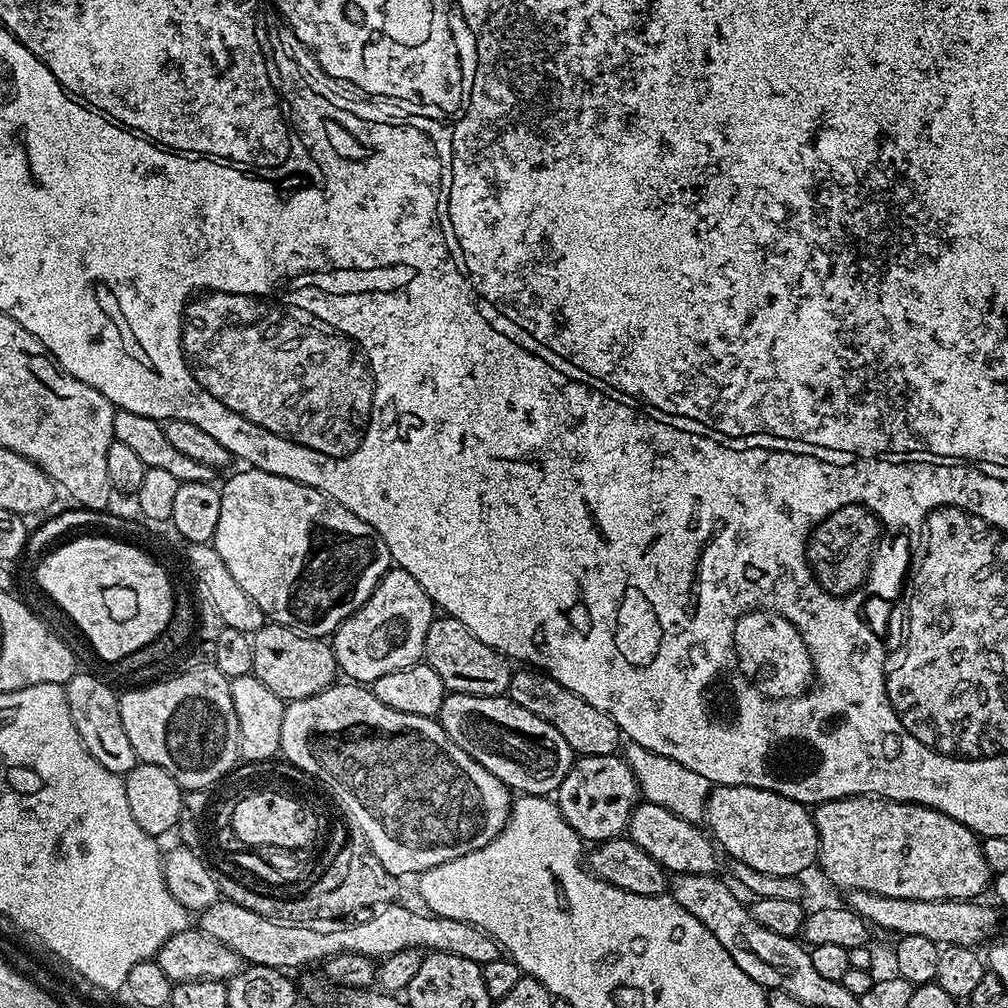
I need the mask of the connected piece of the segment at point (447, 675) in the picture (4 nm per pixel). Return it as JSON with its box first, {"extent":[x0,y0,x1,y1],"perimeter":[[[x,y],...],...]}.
{"extent":[422,614,514,696],"perimeter":[[[447,614],[437,615],[430,630],[426,630],[422,660],[430,666],[430,670],[434,670],[434,674],[438,674],[438,678],[442,678],[442,686],[449,693],[471,696],[505,695],[514,671],[509,657],[474,638],[474,634],[470,634],[462,622]]]}

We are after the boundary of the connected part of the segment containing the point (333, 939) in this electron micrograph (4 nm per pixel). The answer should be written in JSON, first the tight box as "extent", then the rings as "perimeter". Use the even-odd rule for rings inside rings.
{"extent":[198,898,502,970],"perimeter":[[[222,898],[201,912],[198,928],[203,934],[230,947],[249,965],[258,964],[281,970],[312,964],[315,960],[323,962],[337,956],[339,952],[385,958],[407,948],[458,954],[481,966],[501,959],[502,945],[494,937],[487,936],[481,928],[475,928],[465,920],[433,916],[427,911],[419,911],[403,908],[400,902],[393,902],[383,905],[372,914],[377,916],[370,917],[368,924],[352,924],[349,928],[338,929],[337,932],[323,932],[320,928],[312,928],[316,926],[270,922],[262,915]]]}

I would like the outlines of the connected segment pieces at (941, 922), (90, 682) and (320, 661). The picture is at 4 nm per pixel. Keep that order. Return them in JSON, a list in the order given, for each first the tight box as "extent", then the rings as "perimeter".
[{"extent":[847,890,1001,946],"perimeter":[[[851,890],[847,896],[847,907],[853,908],[871,925],[876,927],[877,924],[878,927],[885,928],[888,932],[896,932],[895,934],[900,936],[919,934],[922,938],[930,938],[930,942],[941,946],[980,946],[987,936],[997,935],[996,927],[1000,924],[1001,913],[995,907],[992,909],[990,905],[980,904],[984,902],[976,900],[911,900],[879,896],[870,890]]]},{"extent":[64,670,138,777],"perimeter":[[[84,670],[77,671],[64,685],[66,706],[70,706],[70,718],[74,718],[74,730],[78,730],[78,738],[90,750],[90,754],[106,770],[125,777],[128,771],[138,762],[134,754],[134,746],[130,746],[130,737],[126,734],[126,726],[122,726],[122,710],[117,689],[112,689],[104,680]]]},{"extent":[251,622,338,702],"perimeter":[[[275,622],[265,623],[263,628],[251,633],[251,638],[254,646],[252,675],[257,676],[262,682],[262,686],[266,686],[266,690],[273,692],[279,700],[291,702],[302,698],[310,698],[314,694],[326,690],[337,679],[338,669],[334,658],[334,650],[327,639],[303,636],[300,632],[288,628],[285,624]]]}]

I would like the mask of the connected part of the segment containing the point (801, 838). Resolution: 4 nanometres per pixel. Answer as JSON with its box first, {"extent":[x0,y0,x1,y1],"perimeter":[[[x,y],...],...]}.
{"extent":[706,784,820,877],"perimeter":[[[750,784],[713,787],[708,794],[706,824],[715,843],[723,851],[725,848],[733,861],[762,874],[799,877],[800,872],[817,863],[820,854],[813,813],[796,800]]]}

